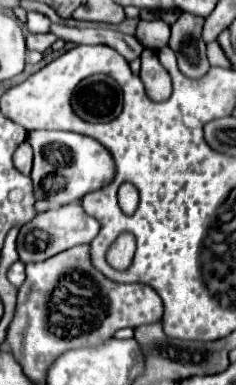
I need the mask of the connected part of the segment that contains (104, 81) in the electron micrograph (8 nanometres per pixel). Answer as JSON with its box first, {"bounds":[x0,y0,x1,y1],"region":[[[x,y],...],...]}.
{"bounds":[72,75,122,123],"region":[[[90,75],[76,87],[72,109],[80,119],[90,123],[112,121],[122,111],[122,89],[110,75]]]}

